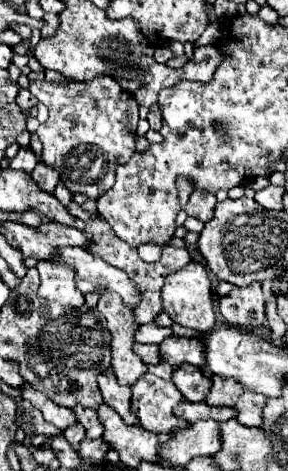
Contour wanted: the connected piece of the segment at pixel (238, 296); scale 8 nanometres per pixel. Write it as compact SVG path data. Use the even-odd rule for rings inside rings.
M260 283L246 287L234 287L226 297L220 299L222 317L236 327L258 327L266 323L264 295Z

